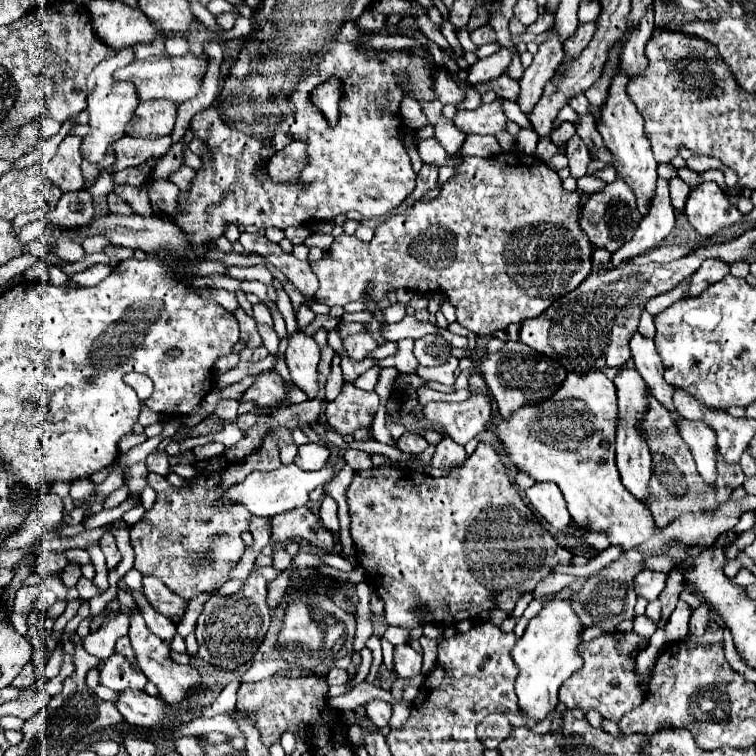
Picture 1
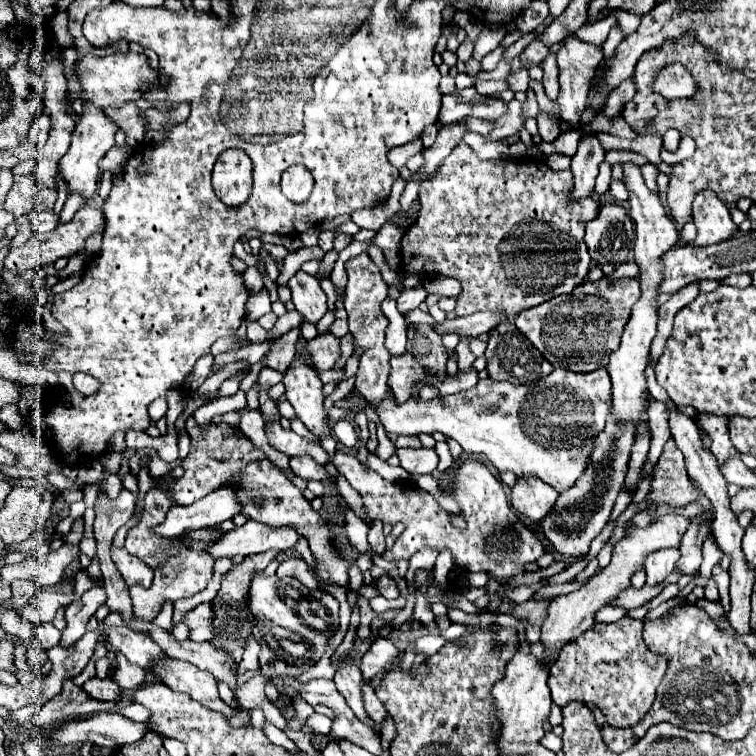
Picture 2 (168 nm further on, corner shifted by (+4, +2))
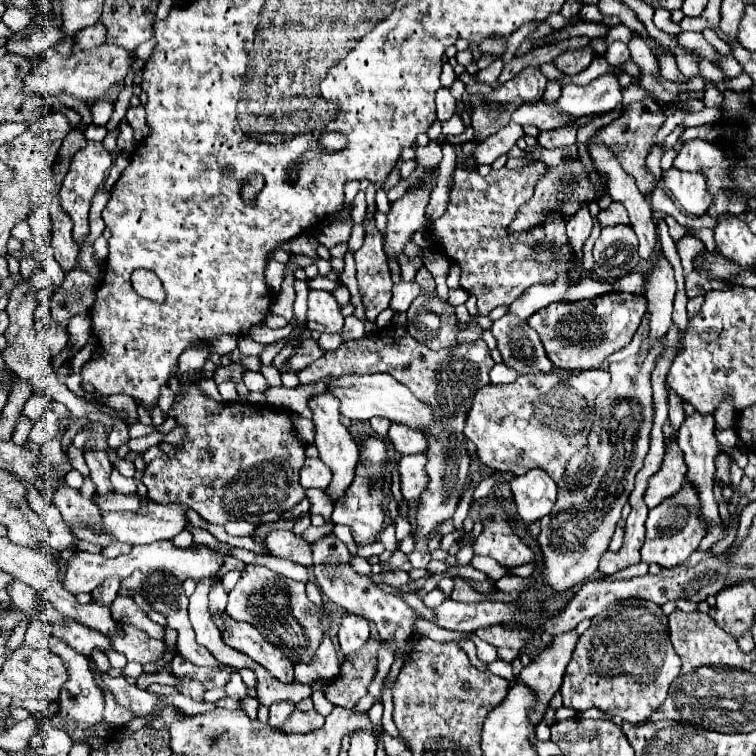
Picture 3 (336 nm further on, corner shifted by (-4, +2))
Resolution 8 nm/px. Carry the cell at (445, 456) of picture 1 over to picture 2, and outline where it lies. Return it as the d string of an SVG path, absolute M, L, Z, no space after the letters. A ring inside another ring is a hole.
M397 449L401 467L413 475L433 473L439 465L439 455L435 449Z

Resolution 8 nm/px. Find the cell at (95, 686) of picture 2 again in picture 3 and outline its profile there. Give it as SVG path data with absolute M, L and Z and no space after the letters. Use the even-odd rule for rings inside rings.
M49 635L49 649L59 655L65 663L67 663L67 683L63 685L63 691L59 695L59 715L63 719L73 719L77 723L77 729L69 729L67 735L71 739L71 743L79 743L79 741L85 741L85 731L95 725L95 723L103 719L103 712L105 709L105 697L103 697L103 691L95 685L93 681L93 675L89 671L89 659L85 655L79 655L77 651L73 651L65 641Z

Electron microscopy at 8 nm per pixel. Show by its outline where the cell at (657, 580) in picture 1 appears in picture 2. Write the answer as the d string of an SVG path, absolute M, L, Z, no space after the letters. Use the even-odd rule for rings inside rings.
M661 549L651 553L645 559L645 573L647 573L647 585L653 587L655 583L661 583L667 579L667 575L675 569L675 563L679 559L679 549Z

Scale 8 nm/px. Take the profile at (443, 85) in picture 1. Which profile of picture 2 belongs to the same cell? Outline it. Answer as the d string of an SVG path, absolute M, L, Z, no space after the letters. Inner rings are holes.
M475 87L451 93L443 97L439 121L443 125L461 121L465 117L479 117L479 119L499 119L499 115L505 113L505 101L491 99L485 95L479 95Z

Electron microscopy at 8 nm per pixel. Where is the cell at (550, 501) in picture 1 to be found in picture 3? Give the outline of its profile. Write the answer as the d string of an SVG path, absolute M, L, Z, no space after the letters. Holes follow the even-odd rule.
M531 469L521 477L509 481L509 489L513 493L517 515L527 521L539 521L545 517L557 499L557 485L543 469Z

